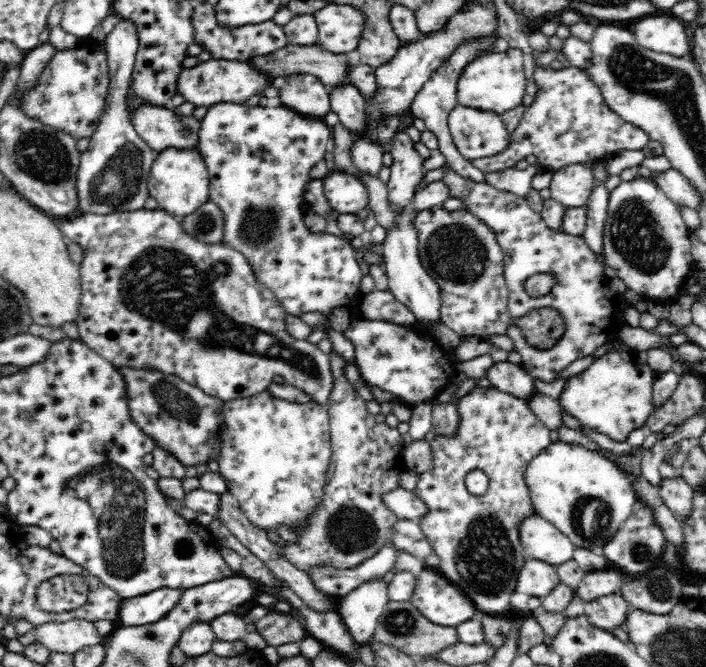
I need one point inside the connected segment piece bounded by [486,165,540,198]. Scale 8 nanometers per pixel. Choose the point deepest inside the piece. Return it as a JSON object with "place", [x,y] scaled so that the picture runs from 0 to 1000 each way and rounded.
{"place":[735,273]}

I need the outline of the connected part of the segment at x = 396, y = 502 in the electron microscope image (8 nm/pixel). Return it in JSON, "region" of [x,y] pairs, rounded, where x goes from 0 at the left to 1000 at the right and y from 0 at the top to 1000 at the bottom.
{"region":[[[569,730],[550,738],[544,744],[544,751],[564,775],[578,780],[595,781],[595,777],[601,777],[609,768],[609,760],[595,744],[584,735],[572,735]]]}

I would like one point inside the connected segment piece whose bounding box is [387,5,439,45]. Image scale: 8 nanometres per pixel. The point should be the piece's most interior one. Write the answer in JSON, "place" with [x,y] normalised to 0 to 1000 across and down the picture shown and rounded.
{"place":[569,30]}

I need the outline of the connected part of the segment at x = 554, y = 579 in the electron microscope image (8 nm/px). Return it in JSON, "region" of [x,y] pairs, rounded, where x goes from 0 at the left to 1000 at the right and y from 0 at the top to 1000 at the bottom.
{"region":[[[751,838],[738,849],[731,874],[731,888],[766,897],[779,891],[793,876],[788,859],[789,847],[773,841]]]}

